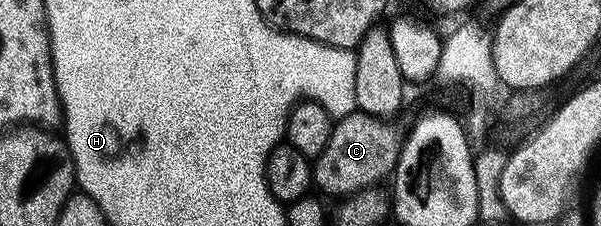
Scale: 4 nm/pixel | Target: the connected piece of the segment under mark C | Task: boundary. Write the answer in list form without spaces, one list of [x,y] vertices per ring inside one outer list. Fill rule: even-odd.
[[[359,110],[352,111],[346,116],[337,117],[332,134],[328,138],[328,146],[312,164],[312,184],[315,189],[319,188],[326,196],[338,196],[345,198],[355,196],[365,188],[373,188],[381,185],[381,180],[391,175],[394,167],[398,165],[398,155],[402,153],[402,141],[404,139],[403,129],[398,129],[396,123],[389,119],[370,116]]]

